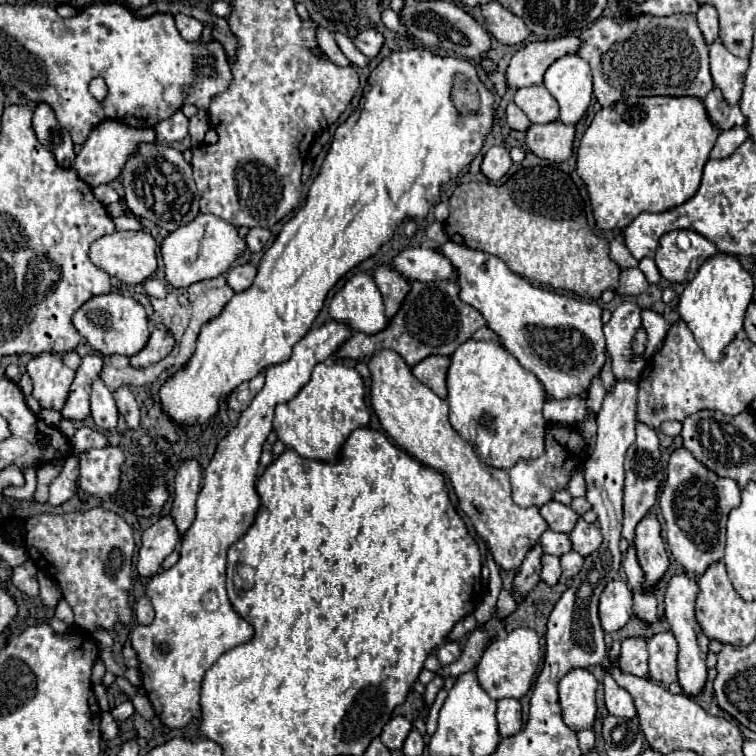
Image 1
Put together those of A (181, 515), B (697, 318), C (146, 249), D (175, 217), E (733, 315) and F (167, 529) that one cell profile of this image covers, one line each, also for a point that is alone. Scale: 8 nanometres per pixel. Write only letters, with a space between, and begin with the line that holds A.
A
B E
C
D
F

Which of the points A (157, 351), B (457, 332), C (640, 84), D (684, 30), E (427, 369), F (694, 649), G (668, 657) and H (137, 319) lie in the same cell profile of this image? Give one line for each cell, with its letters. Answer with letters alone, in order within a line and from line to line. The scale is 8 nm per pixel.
A
B
C D
E
F
G
H

